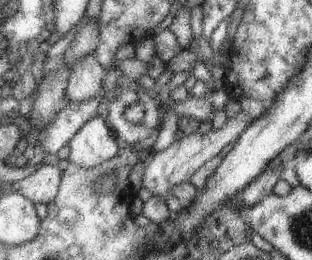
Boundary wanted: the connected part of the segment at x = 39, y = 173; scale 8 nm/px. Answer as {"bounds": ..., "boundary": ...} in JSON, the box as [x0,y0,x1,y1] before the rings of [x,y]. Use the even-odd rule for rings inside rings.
{"bounds":[17,166,63,204],"boundary":[[[39,166],[17,184],[17,190],[35,204],[51,204],[63,188],[63,170],[59,166]]]}

